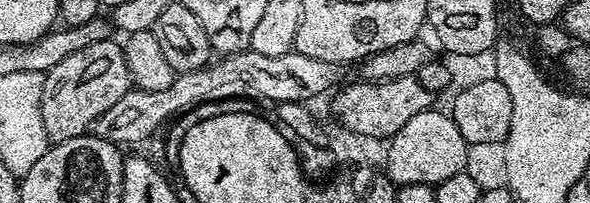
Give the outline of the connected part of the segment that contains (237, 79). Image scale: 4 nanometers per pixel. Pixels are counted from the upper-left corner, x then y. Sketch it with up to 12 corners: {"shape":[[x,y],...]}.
{"shape":[[254,50],[132,87],[91,125],[117,145],[167,117],[242,94],[305,103],[341,86],[344,63]]}

